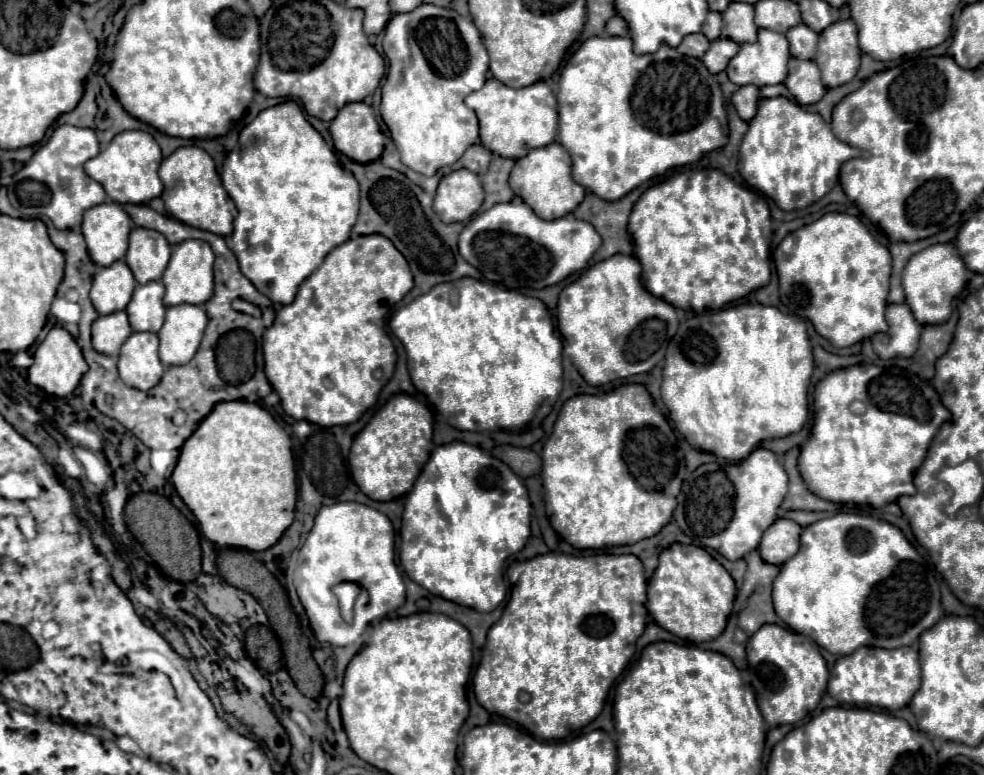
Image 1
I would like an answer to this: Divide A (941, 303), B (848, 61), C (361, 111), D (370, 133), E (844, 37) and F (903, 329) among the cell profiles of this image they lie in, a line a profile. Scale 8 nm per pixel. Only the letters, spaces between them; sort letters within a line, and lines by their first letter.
A
B E
C D
F

